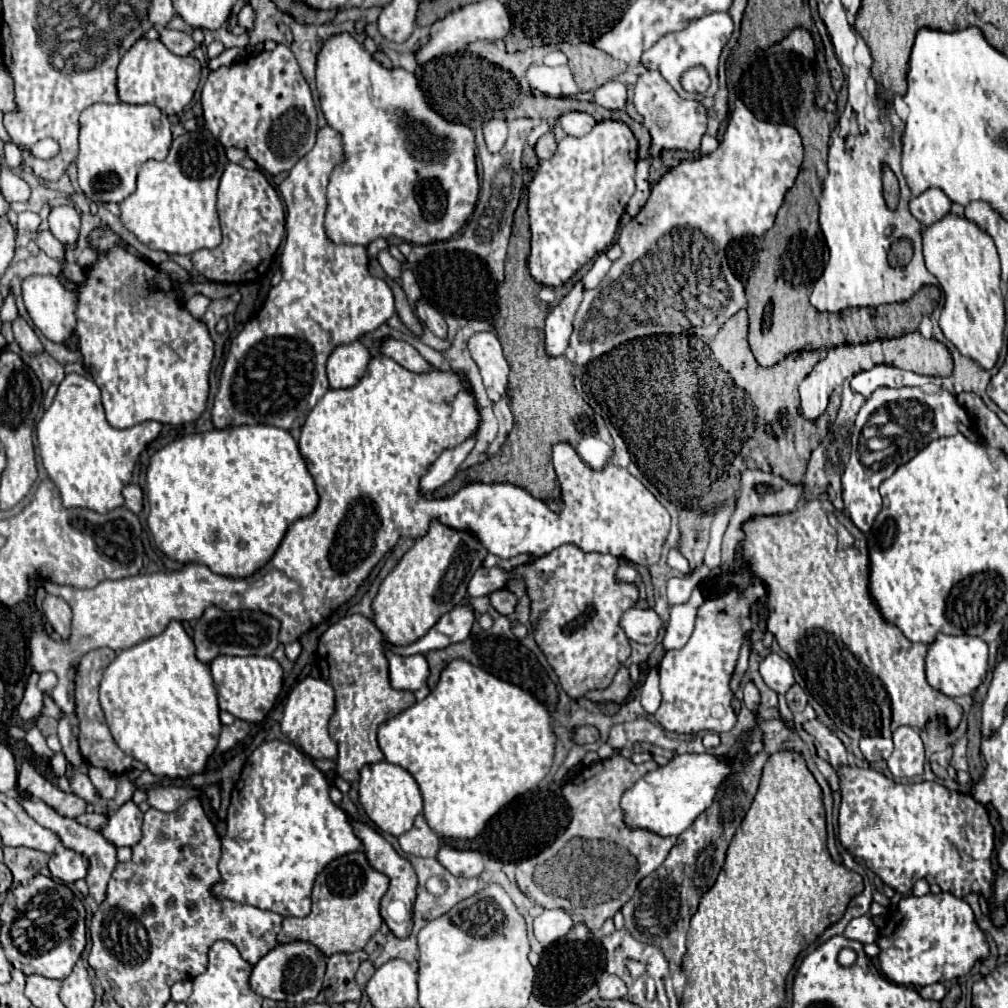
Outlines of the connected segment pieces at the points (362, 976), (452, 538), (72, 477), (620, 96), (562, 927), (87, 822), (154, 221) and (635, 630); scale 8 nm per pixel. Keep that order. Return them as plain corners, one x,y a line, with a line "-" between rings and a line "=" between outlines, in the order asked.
367,960
367,962
361,964
361,970
357,972
357,982
359,982
361,986
365,986
367,980
369,980
373,974
375,974
375,966
373,966
373,962
=
433,518
429,532
423,538
417,538
403,554
373,600
375,624
385,640
391,640
395,646
407,646
423,638
443,614
467,598
467,584
473,572
481,568
487,554
487,548
473,532
455,530
=
67,374
59,384
53,404
37,422
37,442
43,466
61,492
65,508
89,508
109,512
123,506
123,486
131,478
139,454
161,430
159,422
141,422
133,428
117,430
105,420
99,388
93,380
=
609,80
607,84
603,84
595,90
595,102
609,110
625,110
627,86
619,80
=
557,908
557,910
545,910
541,916
535,918
533,928
535,928
535,938
543,944
549,946
553,942
557,942
559,938
563,938
573,926
571,914
=
89,810
89,812
85,812
83,816
79,816
79,818
77,818
77,822
79,822
79,824
83,824
83,826
87,826
87,828
101,830
101,828
107,824
107,814
97,814
97,812
=
207,128
175,138
165,160
145,162
141,166
137,190
119,204
121,222
143,244
167,254
193,254
201,248
219,246
217,186
225,164
225,148
=
631,608
623,614
623,620
621,620
621,628
625,630
627,638
639,644
651,644
657,638
661,624
663,624
661,618
651,608
649,610

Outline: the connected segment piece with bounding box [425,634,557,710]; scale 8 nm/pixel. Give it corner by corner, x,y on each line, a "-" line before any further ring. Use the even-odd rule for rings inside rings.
471,634
467,640
457,642
457,644
449,644
443,650
431,650
425,654
427,662
429,662
429,678
427,678
427,686
435,688
435,682
439,680
439,672
445,668
445,664
449,662
449,658
463,658
491,674
495,674
497,678
503,678
507,682
513,682
529,692
533,692
537,698
541,698
549,710
553,710
555,706
555,698
557,698
557,688
551,680
551,674
545,672
543,664
537,660
537,656
525,648
519,640
507,640
507,638
499,638
493,634
-
433,658
435,658
435,666
433,666

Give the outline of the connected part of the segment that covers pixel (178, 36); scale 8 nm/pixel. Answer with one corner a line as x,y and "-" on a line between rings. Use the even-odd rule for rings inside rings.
161,28
161,30
159,30
159,40
161,40
173,54
179,54
179,56
187,56
187,54
191,54
193,48
197,48
197,44
193,42
191,34
181,32
181,30

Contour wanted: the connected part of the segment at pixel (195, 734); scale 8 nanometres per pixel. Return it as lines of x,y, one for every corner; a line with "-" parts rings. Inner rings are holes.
173,620
159,636
121,650
103,674
99,698
107,718
107,726
117,746
125,754
143,762
153,774
161,778
187,778
191,774
203,772
221,732
217,692
209,666
195,658
193,640
189,638
181,622

